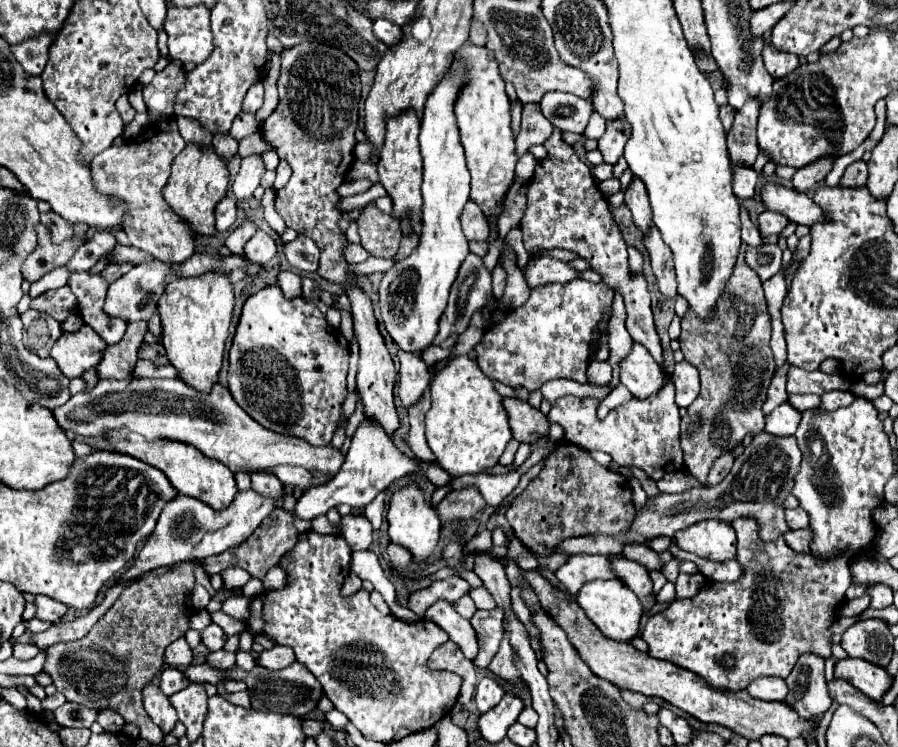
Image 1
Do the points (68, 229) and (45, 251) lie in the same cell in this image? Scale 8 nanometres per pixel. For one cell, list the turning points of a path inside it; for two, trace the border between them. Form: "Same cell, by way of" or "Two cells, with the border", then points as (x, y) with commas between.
Two cells, with the border (41, 223), (49, 230), (49, 235), (51, 235), (51, 241), (54, 244), (63, 244), (66, 240), (71, 240), (75, 233)

